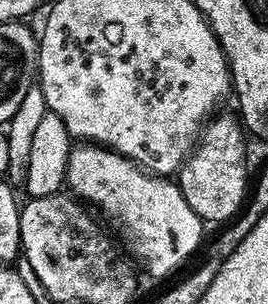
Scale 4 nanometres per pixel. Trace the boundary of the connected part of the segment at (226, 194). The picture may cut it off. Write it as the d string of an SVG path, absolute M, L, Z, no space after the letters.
M234 112L212 116L203 126L198 142L191 150L190 157L183 162L183 168L177 174L177 184L181 195L185 195L185 203L193 207L200 221L210 223L227 223L243 208L243 202L249 193L249 177L247 181L247 140L248 134L243 128L243 122Z

